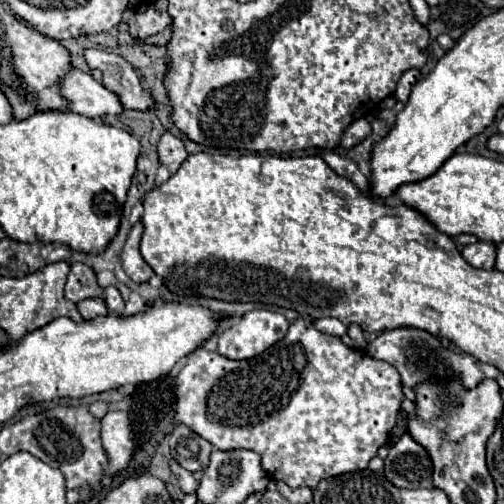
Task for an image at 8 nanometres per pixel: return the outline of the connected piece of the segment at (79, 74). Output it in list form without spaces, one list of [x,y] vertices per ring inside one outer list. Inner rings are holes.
[[[79,68],[67,70],[67,74],[61,80],[59,94],[67,100],[69,110],[85,114],[89,118],[123,112],[119,98],[113,92],[109,92],[103,84],[95,82],[91,74]]]

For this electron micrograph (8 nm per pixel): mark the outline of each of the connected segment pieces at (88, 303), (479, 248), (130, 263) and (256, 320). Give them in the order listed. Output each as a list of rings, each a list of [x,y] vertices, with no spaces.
[[[87,298],[87,300],[81,300],[81,302],[77,304],[77,308],[79,308],[79,312],[81,312],[81,316],[83,316],[85,320],[95,318],[97,314],[107,314],[107,312],[109,312],[103,298]]]
[[[475,242],[471,246],[463,248],[463,258],[475,266],[475,268],[483,268],[483,270],[491,270],[495,268],[495,258],[497,258],[497,248],[491,242]]]
[[[137,222],[131,232],[129,232],[129,238],[125,242],[125,248],[121,252],[121,262],[123,262],[123,270],[127,272],[127,276],[137,282],[137,284],[143,284],[143,282],[149,282],[155,272],[149,268],[149,264],[141,258],[139,254],[139,240],[141,240],[141,234],[143,234],[143,226],[141,222]]]
[[[251,310],[217,336],[217,352],[229,360],[249,360],[287,334],[289,322],[283,314]]]

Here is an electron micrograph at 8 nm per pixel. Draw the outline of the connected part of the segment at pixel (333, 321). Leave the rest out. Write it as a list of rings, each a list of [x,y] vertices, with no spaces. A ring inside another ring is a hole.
[[[321,318],[321,320],[315,320],[315,328],[319,332],[331,334],[331,336],[343,336],[345,334],[345,326],[337,318]]]

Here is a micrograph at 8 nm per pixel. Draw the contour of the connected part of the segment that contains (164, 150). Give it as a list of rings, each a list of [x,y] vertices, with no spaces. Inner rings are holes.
[[[165,132],[165,134],[161,136],[161,140],[159,140],[159,144],[157,144],[157,152],[159,152],[161,164],[167,166],[171,172],[177,172],[179,166],[181,166],[181,164],[187,160],[187,156],[189,156],[189,152],[185,150],[185,144],[183,144],[177,136],[173,136],[173,134],[169,134],[169,132]]]

